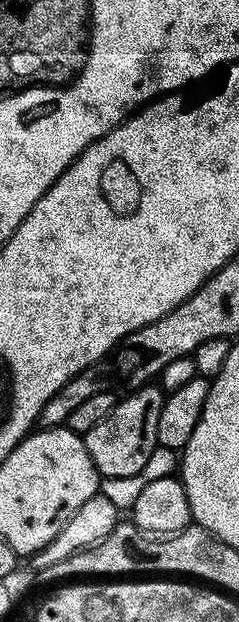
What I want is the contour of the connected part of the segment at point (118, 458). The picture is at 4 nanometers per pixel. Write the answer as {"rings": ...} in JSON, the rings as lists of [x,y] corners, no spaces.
{"rings":[[[128,399],[119,404],[105,423],[83,436],[101,478],[134,477],[143,470],[159,447],[158,429],[164,403],[151,403],[148,399]]]}

